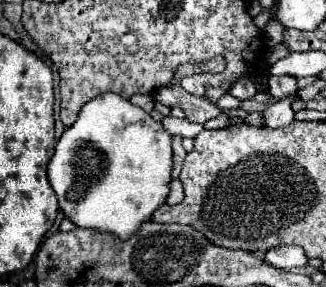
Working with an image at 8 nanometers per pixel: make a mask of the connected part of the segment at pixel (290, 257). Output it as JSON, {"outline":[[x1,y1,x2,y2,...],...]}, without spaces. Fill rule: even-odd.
{"outline":[[280,245,280,247,274,247,270,251,266,251,266,257,264,257,268,263,272,263,274,267,280,267,280,269,298,269,298,267,304,267,308,263,308,257,306,253,302,251,302,247,294,247,294,245]]}

